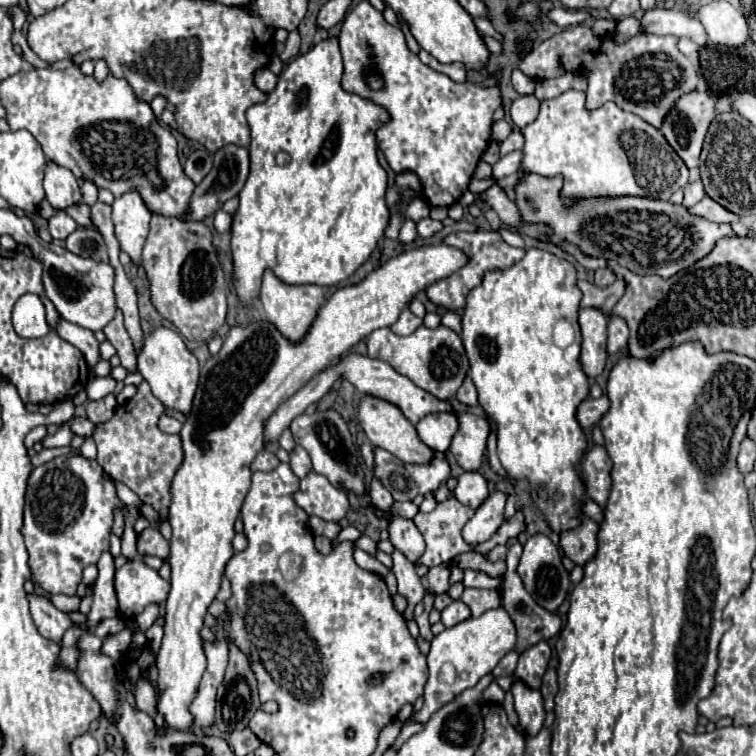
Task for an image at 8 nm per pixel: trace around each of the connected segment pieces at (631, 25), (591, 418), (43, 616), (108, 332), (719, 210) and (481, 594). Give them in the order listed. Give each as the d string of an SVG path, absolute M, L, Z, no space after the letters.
M626 17L624 21L618 23L616 27L616 33L614 33L614 41L616 43L624 43L628 39L632 39L636 33L640 33L640 25L638 25L638 19L636 17Z
M602 395L600 399L584 399L576 411L576 419L578 419L580 427L588 429L594 423L598 423L600 417L608 411L608 407L610 407L610 401L606 395Z
M28 593L28 603L30 603L32 619L34 619L40 635L60 643L62 633L72 625L68 615L62 613L60 609L56 609L48 597L38 595L38 593Z
M120 311L116 313L116 317L104 327L104 335L106 339L114 345L114 349L118 351L118 357L122 361L122 367L128 371L128 373L136 373L136 353L134 353L134 347L132 347L132 341L128 337L128 331L124 327L124 319L120 317Z
M704 197L700 203L690 207L690 213L702 215L702 217L706 217L710 221L716 221L716 223L734 223L734 221L740 221L740 217L736 217L734 213L728 213L728 209L724 209L720 203L712 201L710 197Z
M464 589L462 601L470 607L472 617L480 617L490 609L500 607L500 593L496 589Z

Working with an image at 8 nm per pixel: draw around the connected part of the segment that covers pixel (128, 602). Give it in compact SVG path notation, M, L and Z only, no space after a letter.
M140 557L126 561L114 575L118 611L126 619L134 619L148 603L162 603L168 597L168 581L148 567Z

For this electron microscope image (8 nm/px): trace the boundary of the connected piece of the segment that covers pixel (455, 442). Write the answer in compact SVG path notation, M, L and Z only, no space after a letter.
M460 413L460 427L452 439L450 453L456 457L464 471L476 471L486 453L486 441L490 435L490 423L484 417L472 413Z

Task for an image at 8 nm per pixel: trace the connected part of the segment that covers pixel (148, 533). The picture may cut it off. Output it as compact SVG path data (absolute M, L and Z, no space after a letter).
M148 527L138 535L136 547L140 555L158 555L162 559L168 559L168 541L154 527Z

